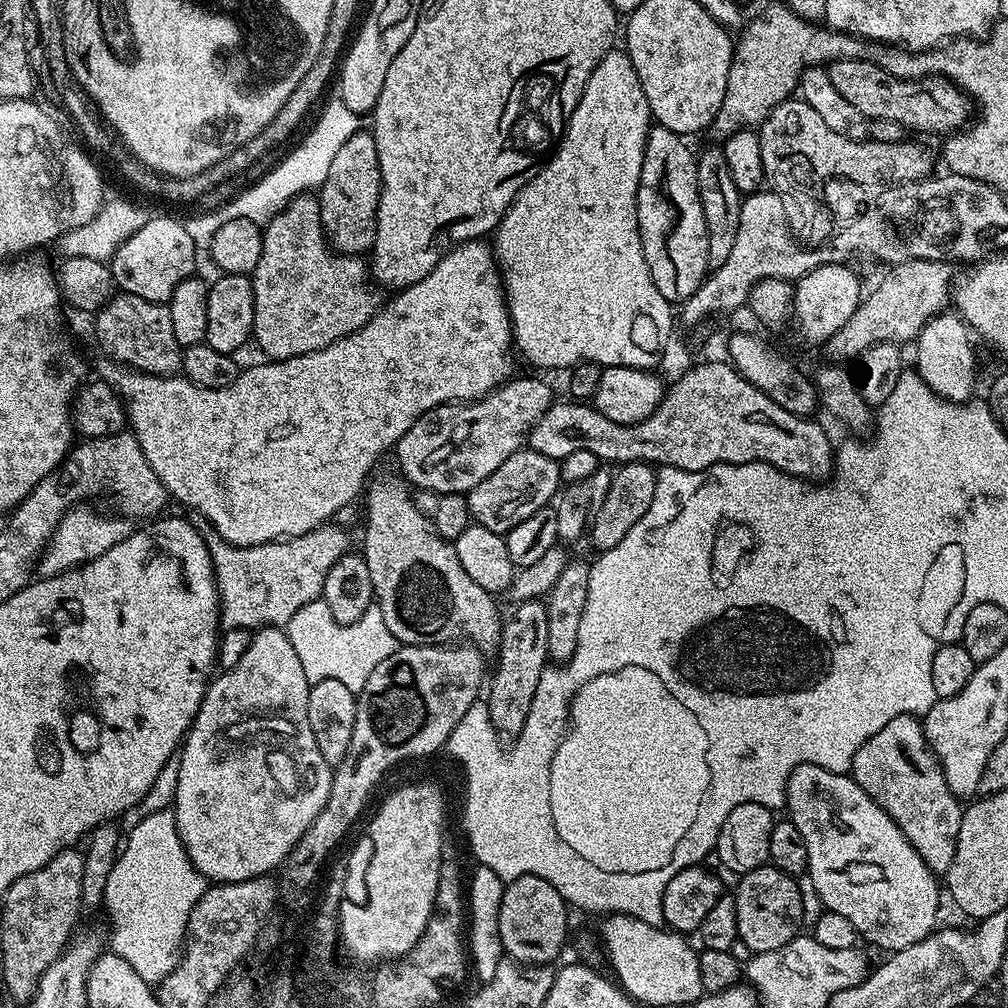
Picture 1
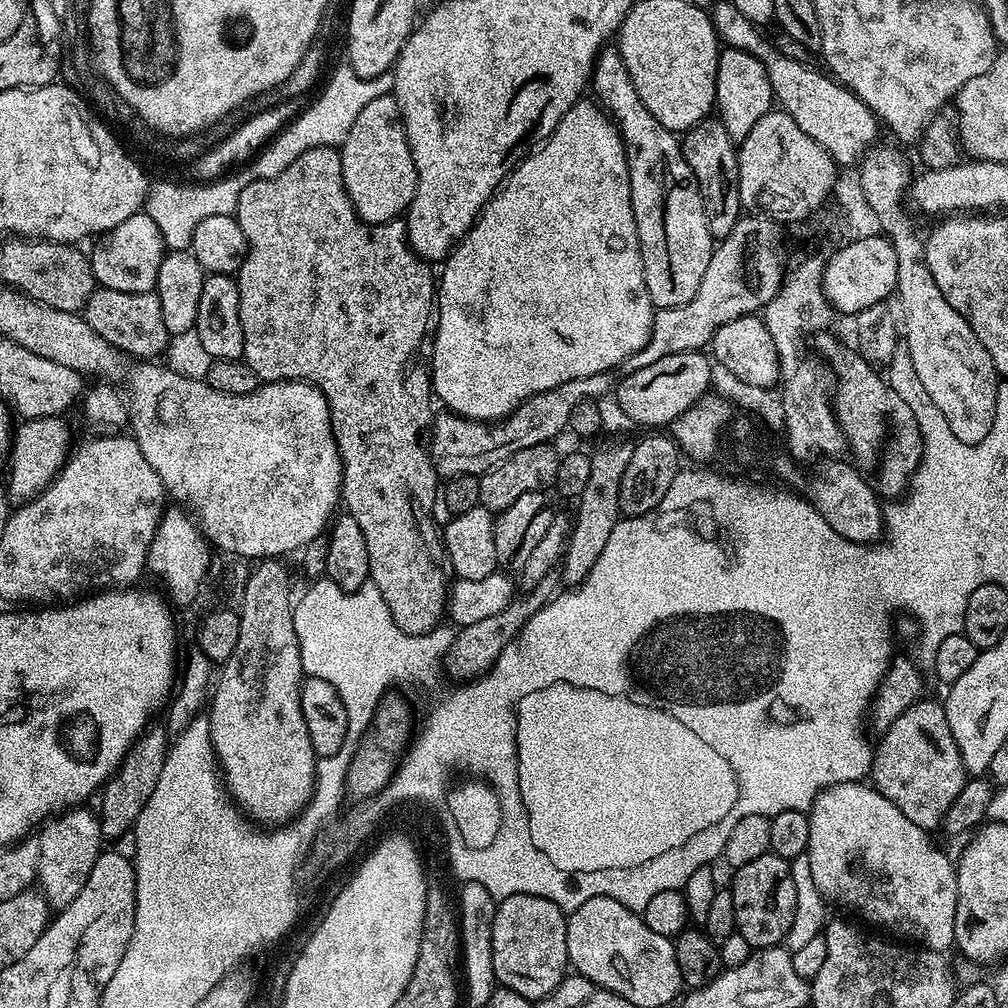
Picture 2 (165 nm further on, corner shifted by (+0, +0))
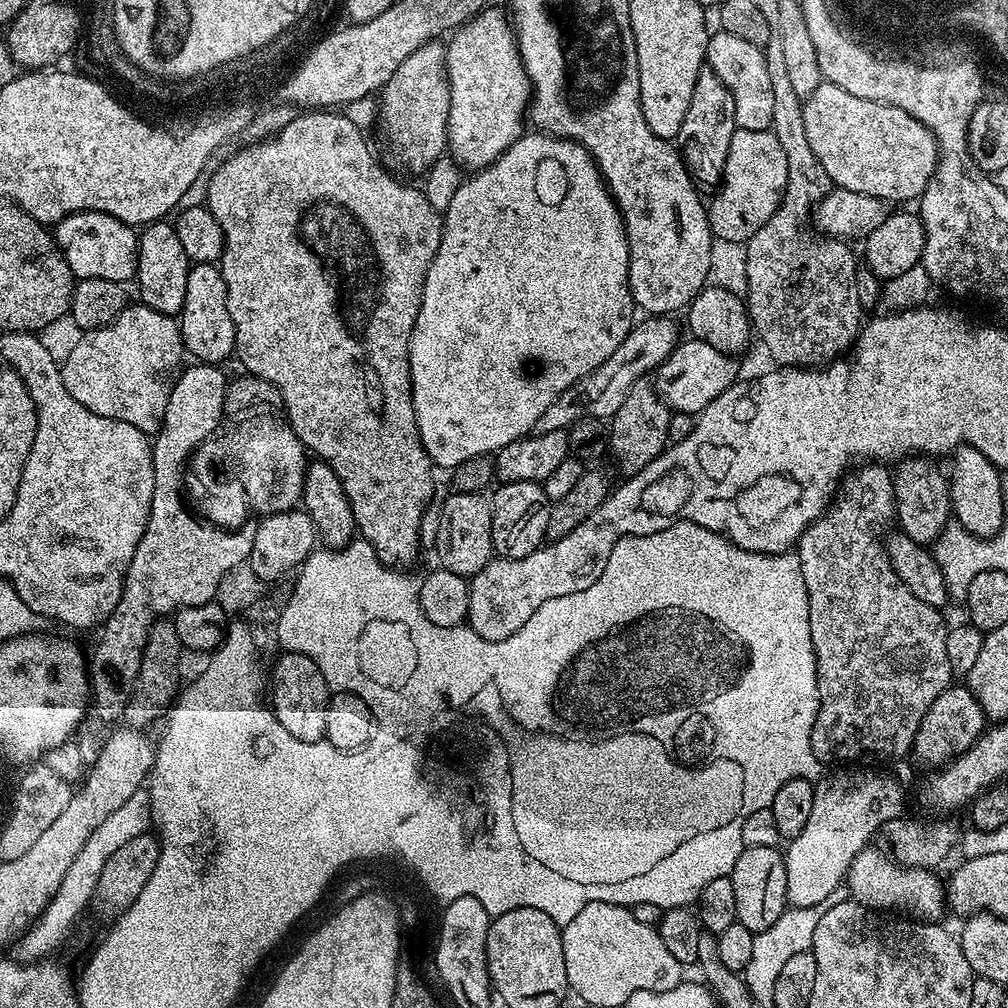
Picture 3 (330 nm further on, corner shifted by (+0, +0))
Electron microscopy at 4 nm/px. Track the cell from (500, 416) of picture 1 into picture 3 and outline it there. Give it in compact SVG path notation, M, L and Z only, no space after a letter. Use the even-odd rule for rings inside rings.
M649 315L644 321L637 323L626 334L622 346L602 362L586 378L578 378L574 386L562 390L554 402L546 409L546 414L538 418L534 432L535 434L550 434L550 430L568 430L572 424L580 419L610 418L622 406L626 394L639 380L645 379L649 374L655 373L656 369L663 364L664 359L675 350L677 344L681 343L682 335L676 329L676 324L671 315L654 316Z

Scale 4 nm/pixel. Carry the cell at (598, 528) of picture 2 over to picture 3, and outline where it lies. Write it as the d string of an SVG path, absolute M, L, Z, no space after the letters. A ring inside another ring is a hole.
M645 378L632 387L630 394L622 401L622 406L610 417L610 456L620 467L620 476L636 476L654 458L658 458L669 447L668 427L672 412L660 399L653 381Z

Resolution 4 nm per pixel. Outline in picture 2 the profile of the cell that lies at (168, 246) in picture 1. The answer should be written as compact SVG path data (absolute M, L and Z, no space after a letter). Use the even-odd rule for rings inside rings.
M142 210L134 212L130 218L103 233L95 244L96 249L90 252L90 259L92 273L99 287L127 292L150 292L155 289L158 266L162 266L166 249L162 230L158 230L154 218L147 216Z

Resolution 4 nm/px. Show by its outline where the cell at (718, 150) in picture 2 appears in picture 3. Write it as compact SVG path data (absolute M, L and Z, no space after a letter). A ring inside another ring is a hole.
M701 68L698 82L694 82L694 95L690 97L686 118L682 118L682 130L678 137L684 167L701 193L708 194L720 187L720 179L724 177L726 170L726 154L730 154L730 138L734 138L736 129L734 94L726 90L726 82L722 82L722 78L718 78L712 68Z

